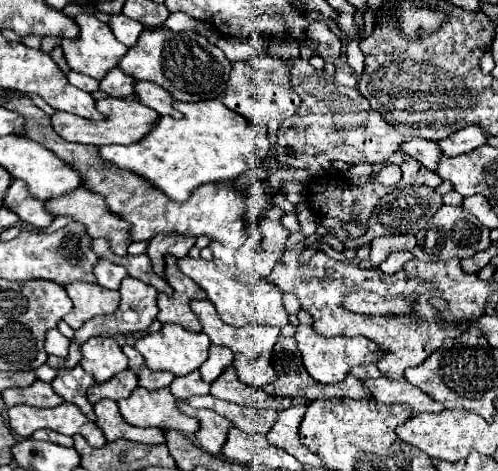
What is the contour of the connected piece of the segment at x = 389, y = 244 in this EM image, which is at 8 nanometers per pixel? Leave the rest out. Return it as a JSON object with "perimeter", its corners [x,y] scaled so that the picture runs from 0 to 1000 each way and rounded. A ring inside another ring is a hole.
{"perimeter":[[[765,501],[753,505],[743,516],[741,552],[747,552],[747,565],[755,569],[779,548],[783,535],[795,535],[795,531],[823,531],[827,535],[831,518],[835,518],[831,501]]]}

